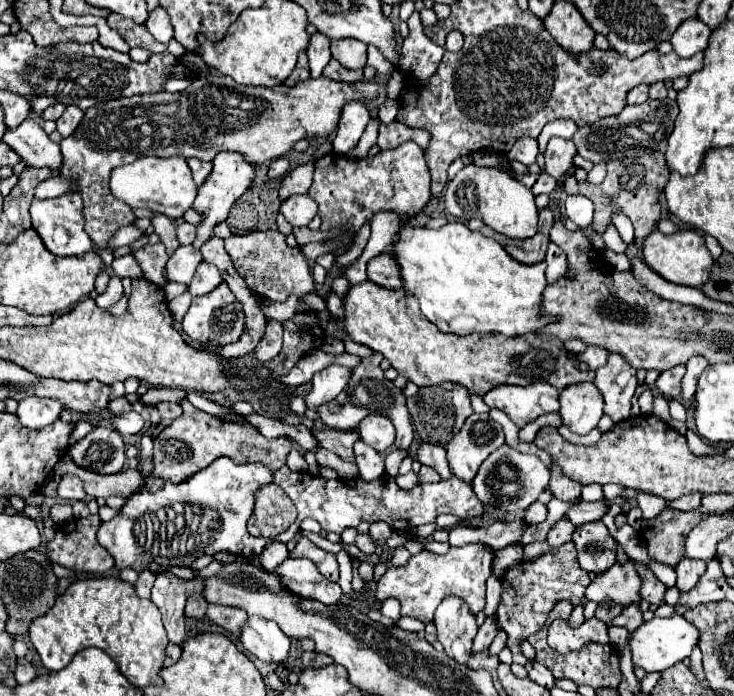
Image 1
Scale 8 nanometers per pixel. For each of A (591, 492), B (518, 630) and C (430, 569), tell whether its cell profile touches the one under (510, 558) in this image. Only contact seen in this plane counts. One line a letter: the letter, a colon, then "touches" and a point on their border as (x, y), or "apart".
A: apart
B: touches (511, 566)
C: touches (492, 562)

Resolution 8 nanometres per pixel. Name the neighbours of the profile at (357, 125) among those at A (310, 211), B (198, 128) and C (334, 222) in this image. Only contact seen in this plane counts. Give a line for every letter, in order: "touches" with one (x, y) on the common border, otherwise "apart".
A: apart
B: touches (341, 112)
C: touches (339, 153)

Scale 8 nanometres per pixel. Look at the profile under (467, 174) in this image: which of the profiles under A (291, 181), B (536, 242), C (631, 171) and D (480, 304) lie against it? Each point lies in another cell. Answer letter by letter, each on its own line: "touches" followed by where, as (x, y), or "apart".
A: apart
B: touches (515, 238)
C: apart
D: touches (458, 219)

